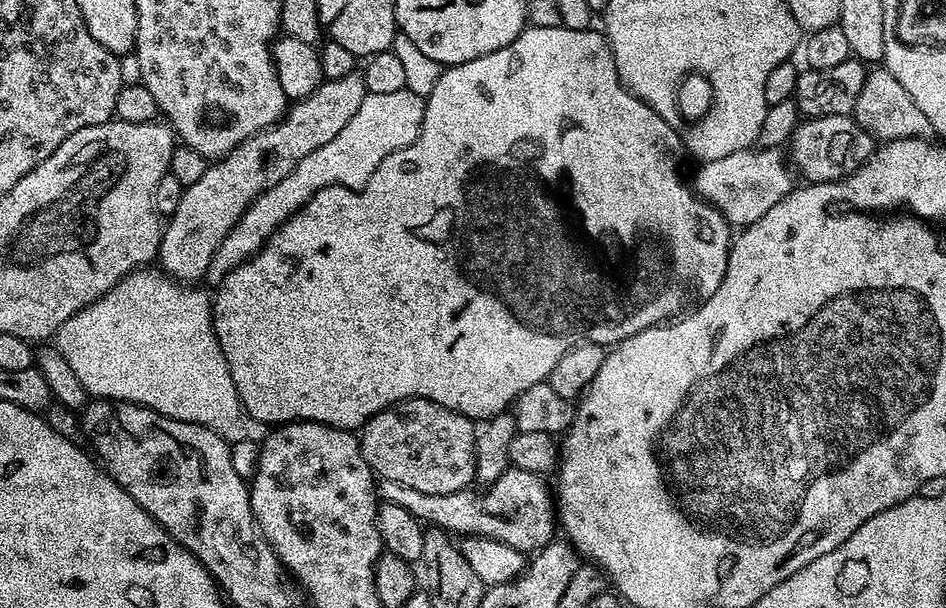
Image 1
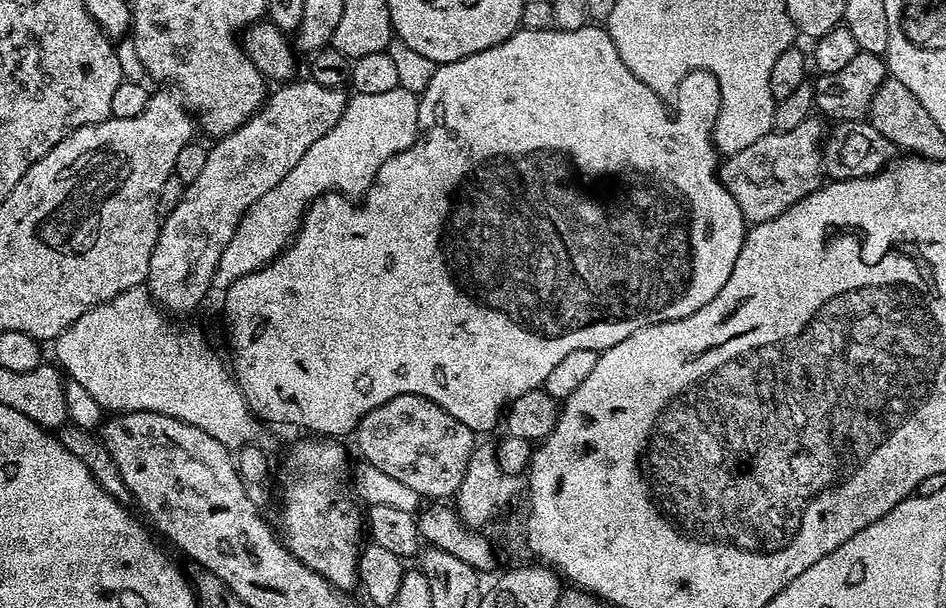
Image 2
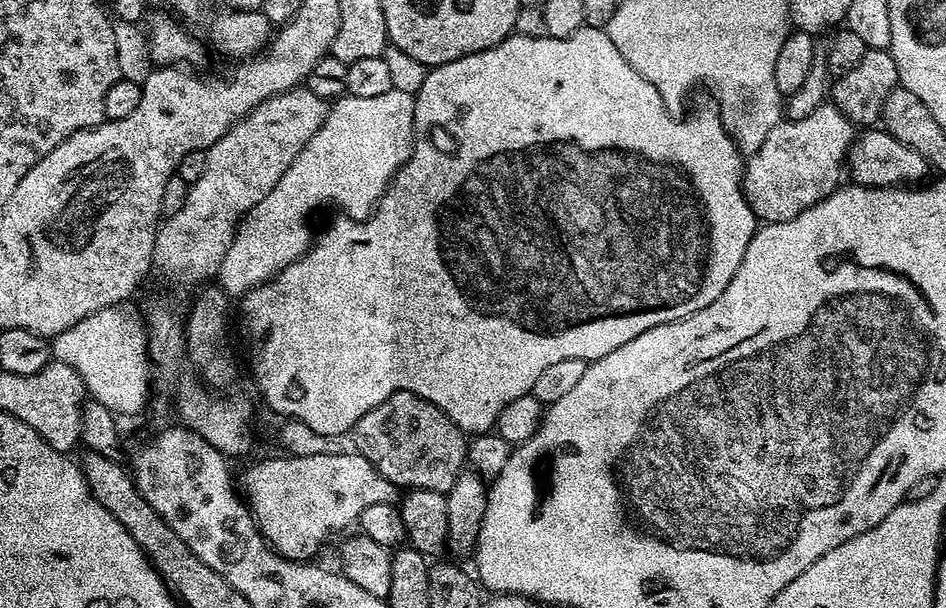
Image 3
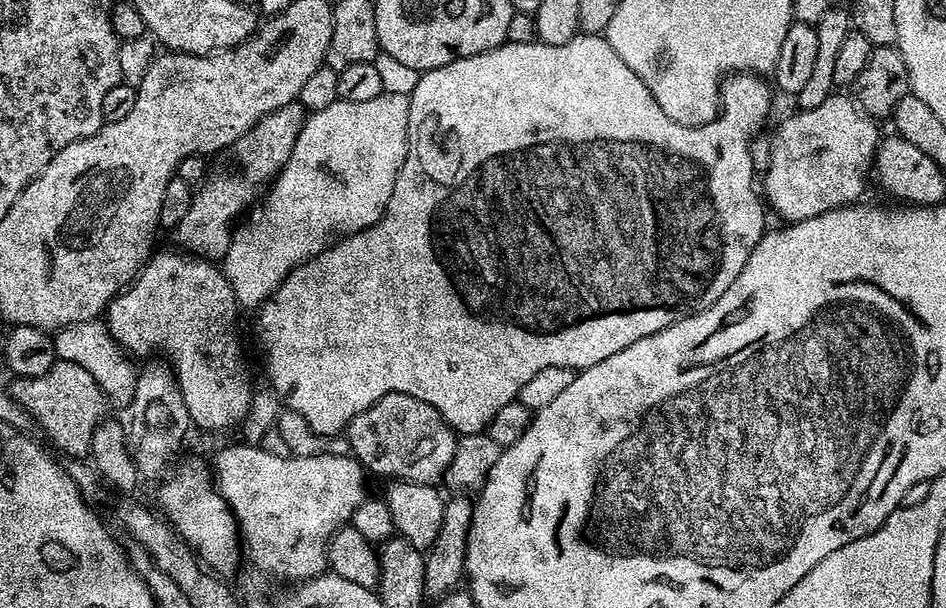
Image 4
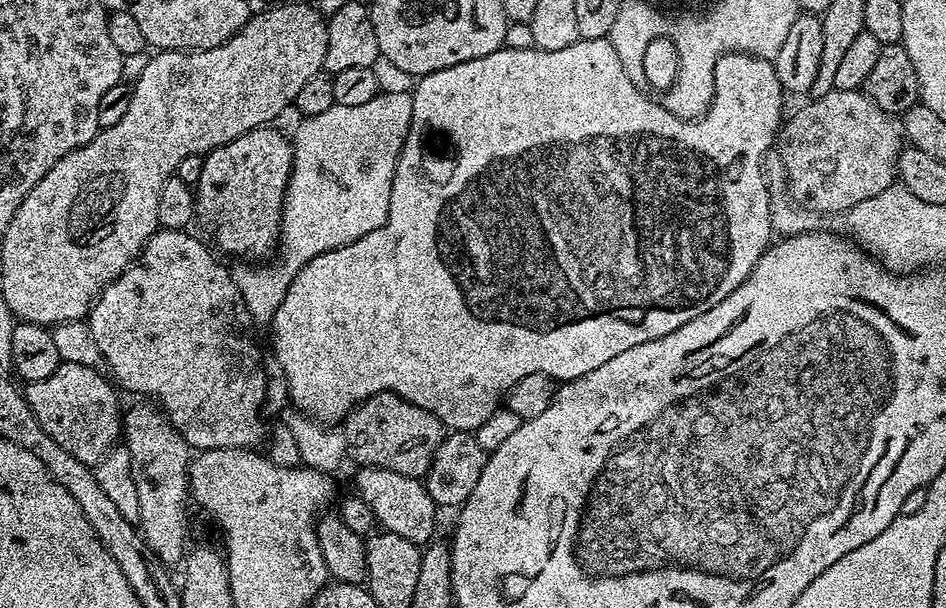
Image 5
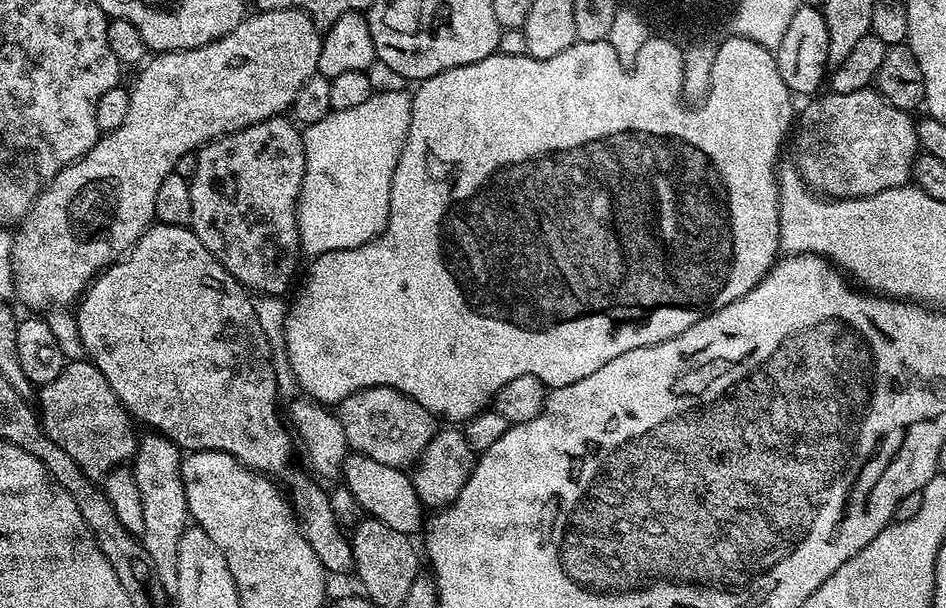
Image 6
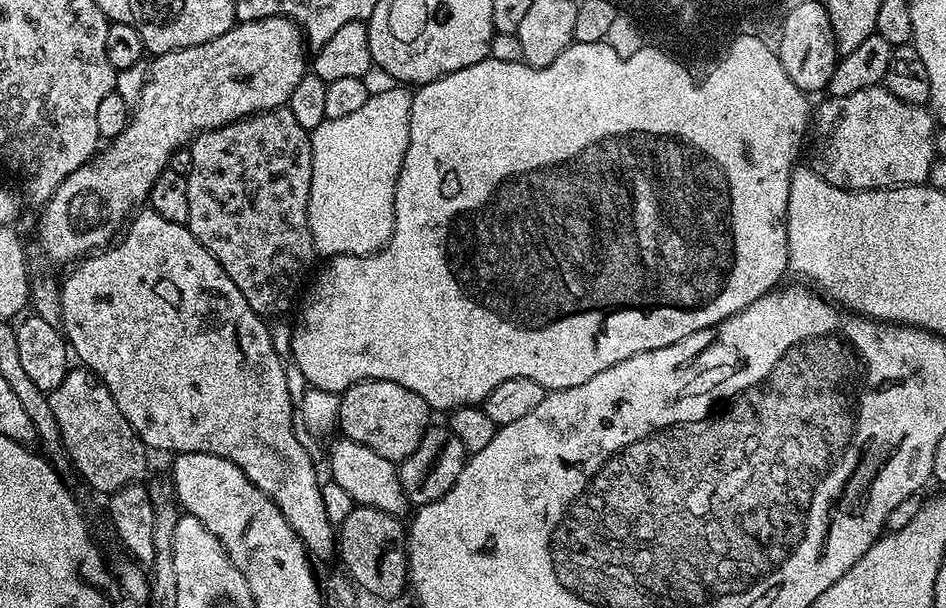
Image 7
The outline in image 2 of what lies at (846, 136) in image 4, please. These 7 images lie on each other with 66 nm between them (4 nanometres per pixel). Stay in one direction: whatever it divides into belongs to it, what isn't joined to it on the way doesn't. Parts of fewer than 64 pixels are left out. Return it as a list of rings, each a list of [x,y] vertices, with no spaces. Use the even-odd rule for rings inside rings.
[[[809,118],[798,126],[794,126],[794,130],[770,131],[762,138],[758,138],[758,142],[746,146],[746,150],[738,150],[738,154],[727,157],[723,161],[721,179],[728,193],[738,202],[738,210],[742,210],[744,219],[749,225],[778,218],[786,210],[790,210],[790,206],[794,206],[799,200],[806,198],[811,192],[817,192],[822,187],[822,181],[826,176],[822,151],[822,145],[826,139],[826,128],[823,128],[819,122],[821,123],[819,119]]]

